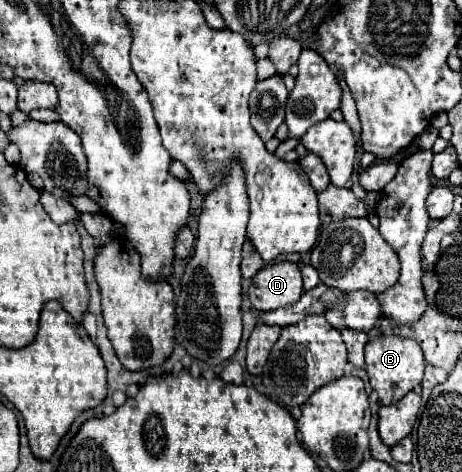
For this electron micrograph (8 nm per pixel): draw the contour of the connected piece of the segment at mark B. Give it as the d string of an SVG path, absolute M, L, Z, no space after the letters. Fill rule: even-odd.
M377 336L371 338L365 346L365 370L373 390L379 394L381 404L393 404L401 400L409 390L415 390L421 384L425 358L419 344L413 338L403 336Z

